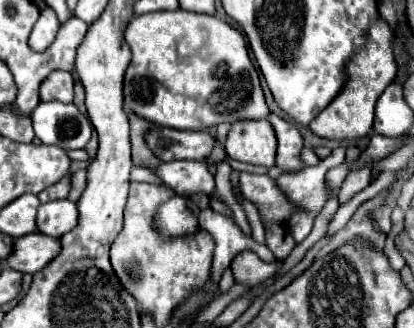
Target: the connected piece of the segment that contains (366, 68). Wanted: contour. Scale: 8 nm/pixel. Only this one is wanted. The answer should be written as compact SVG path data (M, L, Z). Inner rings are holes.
M383 18L373 22L367 38L369 38L367 50L361 50L359 54L355 54L355 58L347 62L347 82L341 94L331 102L331 106L327 106L317 118L311 120L309 128L313 130L313 134L327 140L357 140L371 132L371 122L375 118L375 102L395 78L397 64L391 52L393 32L389 30Z

